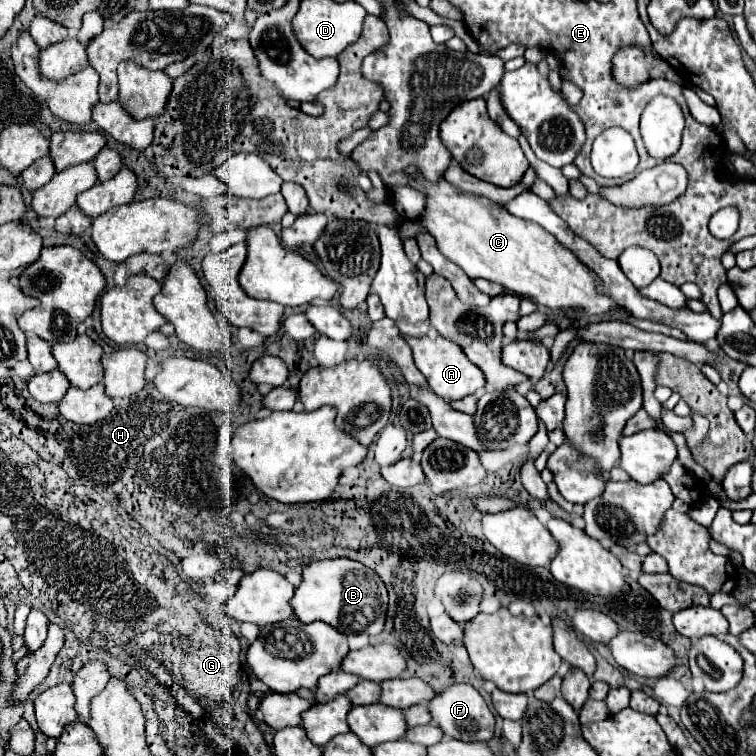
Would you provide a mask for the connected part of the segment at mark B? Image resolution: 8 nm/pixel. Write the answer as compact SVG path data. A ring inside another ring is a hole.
M317 560L303 568L303 582L291 600L293 612L301 622L315 622L321 616L333 616L331 624L347 634L379 634L387 614L387 590L383 580L367 566L355 560Z

